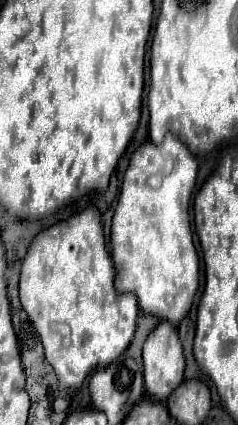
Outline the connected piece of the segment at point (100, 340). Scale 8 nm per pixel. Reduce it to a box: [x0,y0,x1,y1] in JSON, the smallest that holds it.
[20,207,140,389]

